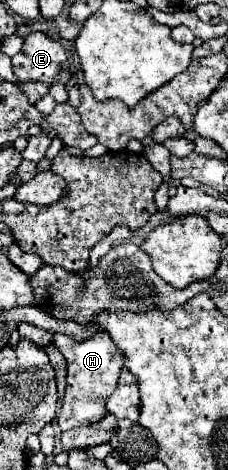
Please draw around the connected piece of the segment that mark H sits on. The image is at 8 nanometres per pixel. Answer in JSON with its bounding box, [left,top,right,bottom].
[53,330,123,432]

